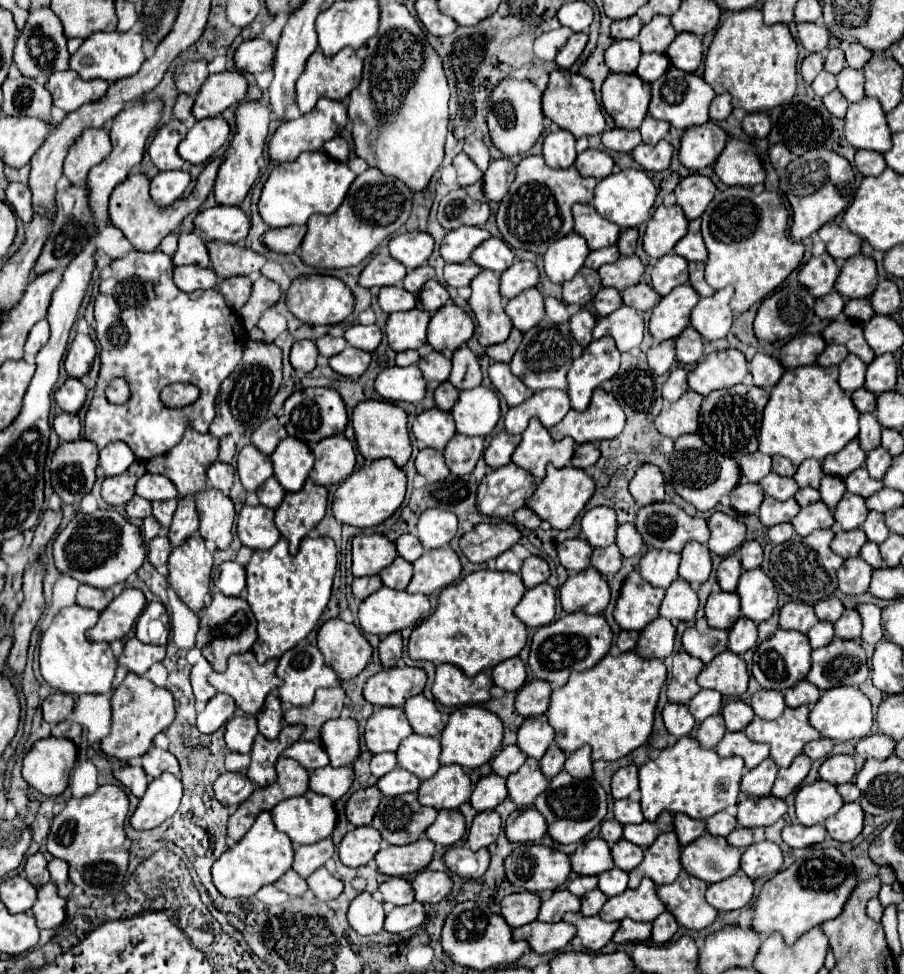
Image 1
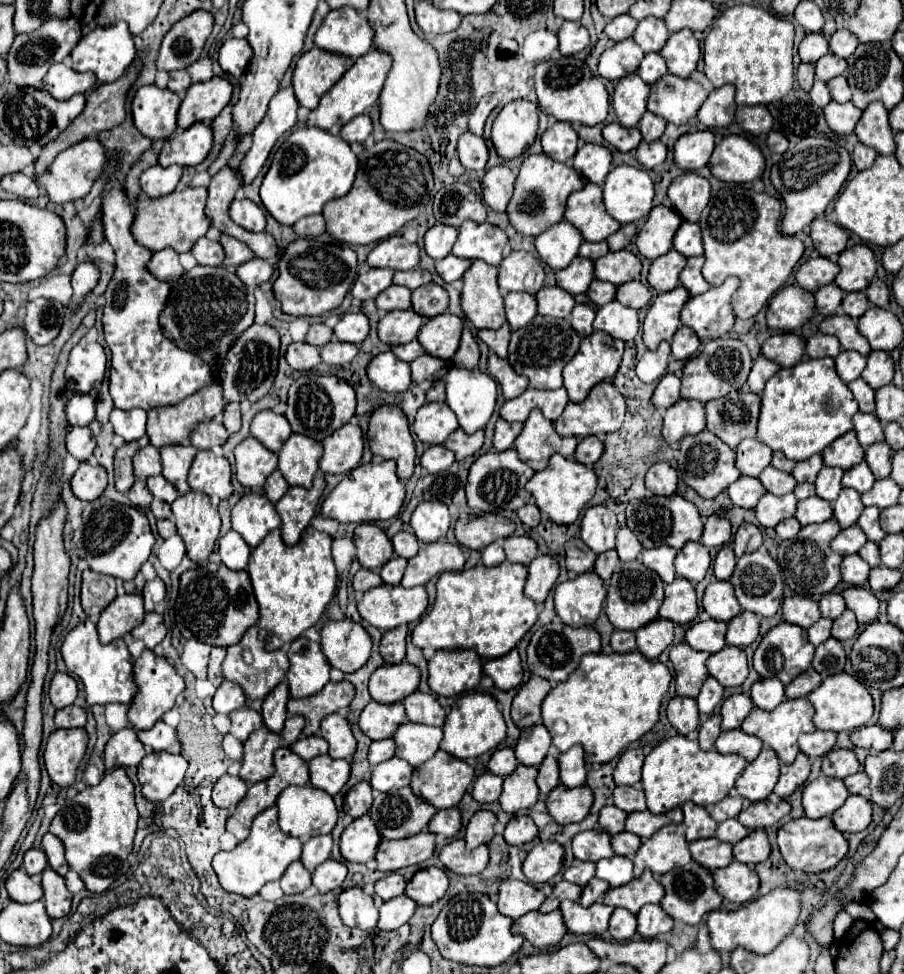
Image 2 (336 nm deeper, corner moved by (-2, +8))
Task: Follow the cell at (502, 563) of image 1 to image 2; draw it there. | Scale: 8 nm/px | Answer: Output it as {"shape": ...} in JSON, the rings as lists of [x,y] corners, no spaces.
{"shape":[[[493,542],[483,550],[483,564],[485,566],[497,566],[505,562],[505,550],[503,550],[503,542]]]}

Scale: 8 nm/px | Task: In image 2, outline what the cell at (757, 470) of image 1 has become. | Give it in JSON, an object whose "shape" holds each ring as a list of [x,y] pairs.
{"shape":[[[743,440],[735,454],[735,464],[745,476],[759,476],[771,464],[771,448],[757,440]]]}

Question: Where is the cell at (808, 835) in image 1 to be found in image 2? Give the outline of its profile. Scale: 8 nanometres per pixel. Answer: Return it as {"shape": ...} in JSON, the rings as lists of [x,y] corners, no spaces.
{"shape":[[[807,816],[783,824],[777,832],[777,844],[785,862],[799,872],[821,872],[833,868],[847,854],[847,840],[833,826],[831,818],[811,820]]]}

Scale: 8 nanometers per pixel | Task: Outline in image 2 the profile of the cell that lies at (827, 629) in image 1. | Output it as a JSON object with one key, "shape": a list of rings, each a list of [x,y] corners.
{"shape":[[[819,618],[807,632],[809,632],[809,642],[813,646],[819,646],[821,642],[825,642],[827,638],[831,638],[831,624],[833,620],[829,618]]]}

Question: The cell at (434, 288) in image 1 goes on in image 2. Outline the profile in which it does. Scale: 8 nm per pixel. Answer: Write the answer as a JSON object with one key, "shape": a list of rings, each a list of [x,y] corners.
{"shape":[[[435,282],[425,284],[413,292],[413,310],[423,318],[433,318],[445,312],[447,304],[449,304],[447,292]]]}

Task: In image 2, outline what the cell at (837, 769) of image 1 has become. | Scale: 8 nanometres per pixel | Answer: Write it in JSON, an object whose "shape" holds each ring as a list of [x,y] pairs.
{"shape":[[[837,748],[823,756],[821,768],[831,778],[847,778],[859,770],[859,762],[857,762],[857,756],[853,754],[853,750]]]}

